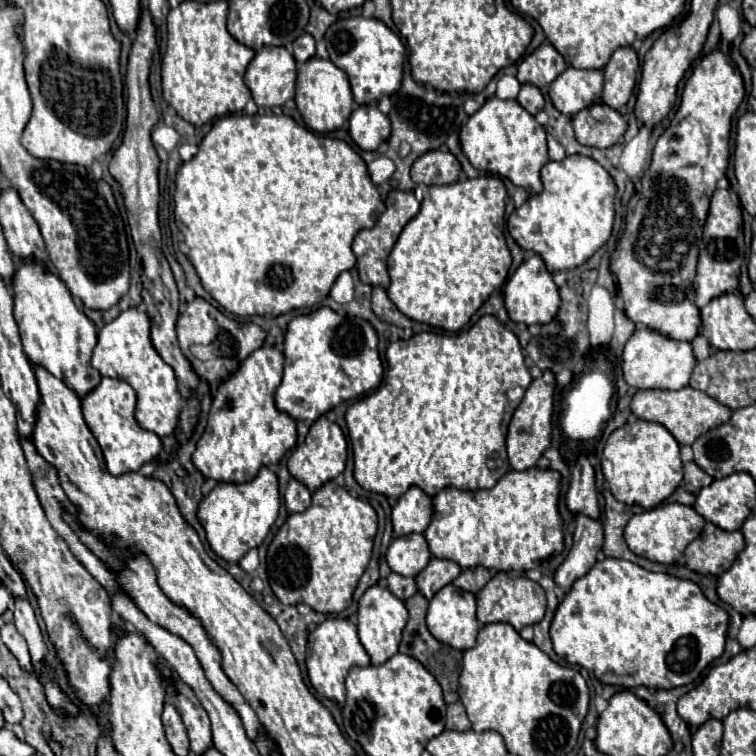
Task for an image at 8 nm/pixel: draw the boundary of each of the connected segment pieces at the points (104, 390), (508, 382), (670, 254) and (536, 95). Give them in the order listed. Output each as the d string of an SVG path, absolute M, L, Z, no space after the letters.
M101 378L101 382L81 400L81 408L83 408L83 416L85 416L89 430L93 432L93 436L97 438L103 450L107 470L113 476L119 476L123 472L135 472L143 464L151 462L153 458L161 454L163 446L161 446L159 436L149 430L139 428L133 418L135 390L127 382L113 380L113 378Z
M483 316L459 334L421 332L409 340L393 342L387 346L385 358L387 374L381 386L351 404L345 414L353 446L355 480L365 490L385 494L387 498L401 498L411 486L421 488L427 496L435 496L443 488L469 492L493 488L509 472L505 452L507 426L533 380L517 336L497 322L495 316Z
M715 48L711 54L703 56L703 60L693 68L687 78L681 94L681 104L677 108L675 118L669 128L659 136L653 158L643 174L643 190L635 194L627 206L627 226L621 236L609 270L615 276L615 284L619 296L625 306L625 314L635 324L649 326L649 330L661 330L661 334L669 334L669 338L691 342L699 334L701 318L699 308L695 306L695 266L697 266L697 250L701 238L701 224L705 224L709 198L717 186L717 180L725 176L729 164L729 136L731 136L731 116L739 108L745 96L743 78L739 70L735 70L733 62Z
M525 84L521 86L521 92L517 96L517 102L531 114L535 116L539 110L543 110L545 106L545 100L543 100L543 94L537 86L531 86L531 84Z

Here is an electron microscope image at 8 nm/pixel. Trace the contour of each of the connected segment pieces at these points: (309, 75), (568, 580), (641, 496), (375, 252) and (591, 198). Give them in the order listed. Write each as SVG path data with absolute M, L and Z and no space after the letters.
M317 56L309 58L309 62L299 64L299 70L297 70L295 102L297 102L297 108L299 108L305 124L311 130L325 134L325 132L333 132L333 130L341 128L349 120L349 114L353 112L353 94L351 94L347 74L329 60L321 60Z
M577 516L577 528L573 534L573 546L565 562L555 572L555 584L569 592L573 582L587 574L597 562L597 552L603 546L603 524L587 516Z
M645 420L627 422L623 428L617 428L607 438L601 458L601 470L611 494L619 502L627 506L637 504L645 510L665 502L683 480L683 466L679 458L677 440L665 426Z
M391 190L387 200L385 200L387 210L381 214L381 218L377 220L377 224L369 230L361 230L355 240L353 240L353 254L357 256L357 270L359 270L359 278L363 284L371 284L371 286L389 286L389 274L387 274L387 256L393 248L393 244L397 242L403 226L419 212L419 202L415 198L413 192L403 192L403 190Z
M581 154L565 156L561 162L547 162L541 168L541 182L543 192L531 196L509 216L507 230L523 250L539 254L551 274L573 270L587 262L611 236L615 182L603 166Z

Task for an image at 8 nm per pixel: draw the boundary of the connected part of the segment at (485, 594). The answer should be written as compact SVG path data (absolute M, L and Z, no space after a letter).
M497 572L485 584L485 588L477 592L477 620L481 624L505 622L505 624L511 624L517 632L521 632L521 628L537 624L543 618L545 608L547 608L547 602L545 602L543 588L525 576L509 576L507 572Z

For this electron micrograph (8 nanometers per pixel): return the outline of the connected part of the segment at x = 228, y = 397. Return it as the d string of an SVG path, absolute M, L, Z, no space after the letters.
M261 346L241 362L233 376L221 382L213 398L209 424L193 452L193 464L205 478L235 484L251 482L261 466L277 464L283 454L295 446L295 420L289 414L279 412L273 400L281 376L283 354L273 346Z

